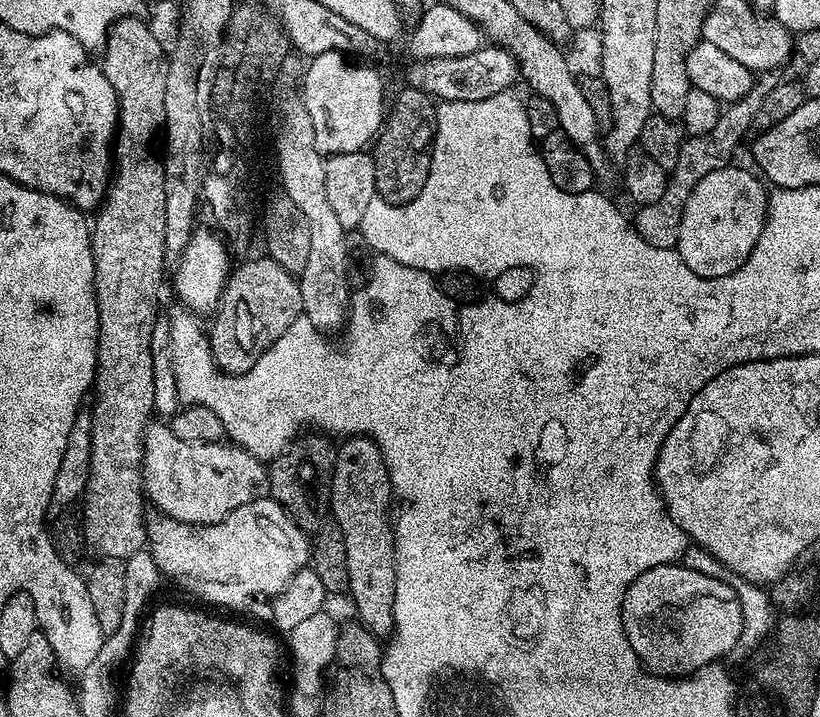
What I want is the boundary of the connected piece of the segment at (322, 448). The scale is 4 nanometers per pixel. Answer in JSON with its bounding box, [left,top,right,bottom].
[267,434,336,534]

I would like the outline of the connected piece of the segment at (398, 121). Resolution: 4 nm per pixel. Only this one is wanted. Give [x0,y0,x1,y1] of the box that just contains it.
[371,86,436,204]

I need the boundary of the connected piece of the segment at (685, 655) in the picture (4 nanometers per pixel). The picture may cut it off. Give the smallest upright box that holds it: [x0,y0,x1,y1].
[622,562,744,678]

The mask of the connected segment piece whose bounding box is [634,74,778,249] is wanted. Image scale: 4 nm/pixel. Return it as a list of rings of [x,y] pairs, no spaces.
[[[761,75],[741,100],[731,101],[721,111],[718,122],[714,122],[714,130],[706,130],[706,134],[688,136],[681,143],[678,150],[678,162],[670,169],[666,194],[662,194],[658,202],[641,204],[635,209],[635,230],[650,247],[675,249],[678,242],[678,230],[682,226],[682,210],[686,210],[686,202],[694,186],[698,186],[698,182],[702,182],[702,178],[706,178],[706,174],[710,174],[715,168],[726,168],[733,163],[732,155],[736,152],[736,143],[744,135],[749,135],[754,122],[754,114],[758,114],[762,106],[762,98],[770,94],[770,90],[774,90],[777,82],[775,75]]]

